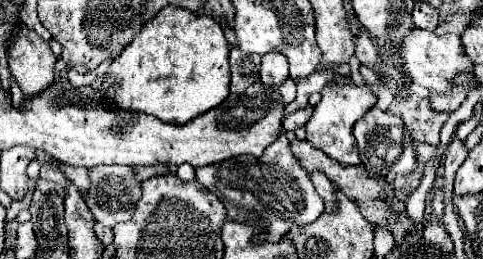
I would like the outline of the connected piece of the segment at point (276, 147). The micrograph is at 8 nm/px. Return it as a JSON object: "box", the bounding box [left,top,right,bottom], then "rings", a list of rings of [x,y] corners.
{"box":[195,132,325,240],"rings":[[[285,132],[275,144],[271,144],[263,152],[261,158],[241,156],[233,160],[223,160],[221,164],[201,166],[195,172],[197,172],[197,180],[225,204],[229,218],[237,222],[265,224],[269,236],[261,236],[261,238],[267,240],[279,240],[293,226],[305,226],[315,222],[325,210],[323,198],[315,192],[307,172],[293,156]]]}

